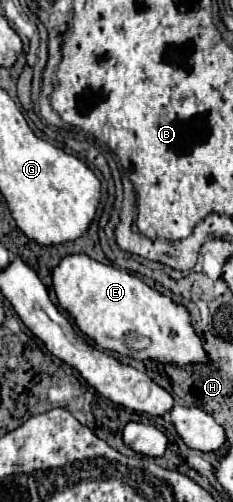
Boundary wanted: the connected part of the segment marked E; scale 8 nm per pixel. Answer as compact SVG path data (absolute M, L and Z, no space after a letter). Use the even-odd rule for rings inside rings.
M70 255L54 269L52 281L60 305L76 319L80 331L94 339L98 347L120 355L132 355L134 359L152 359L176 367L186 367L190 363L210 365L210 357L192 327L188 309L182 303L172 301L172 297L148 287L132 273L98 263L88 255ZM128 331L138 331L140 335L150 337L152 345L144 351L128 353L124 343Z

